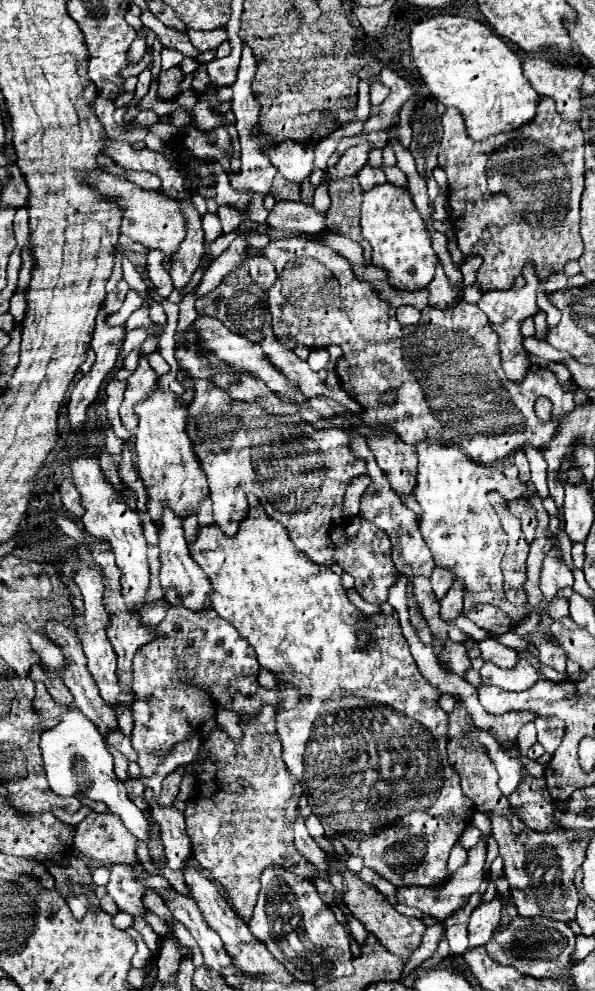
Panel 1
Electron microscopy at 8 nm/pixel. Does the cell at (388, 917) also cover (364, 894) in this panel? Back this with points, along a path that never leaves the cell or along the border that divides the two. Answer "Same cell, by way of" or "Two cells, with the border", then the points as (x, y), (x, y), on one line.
Same cell, by way of (390, 916)

